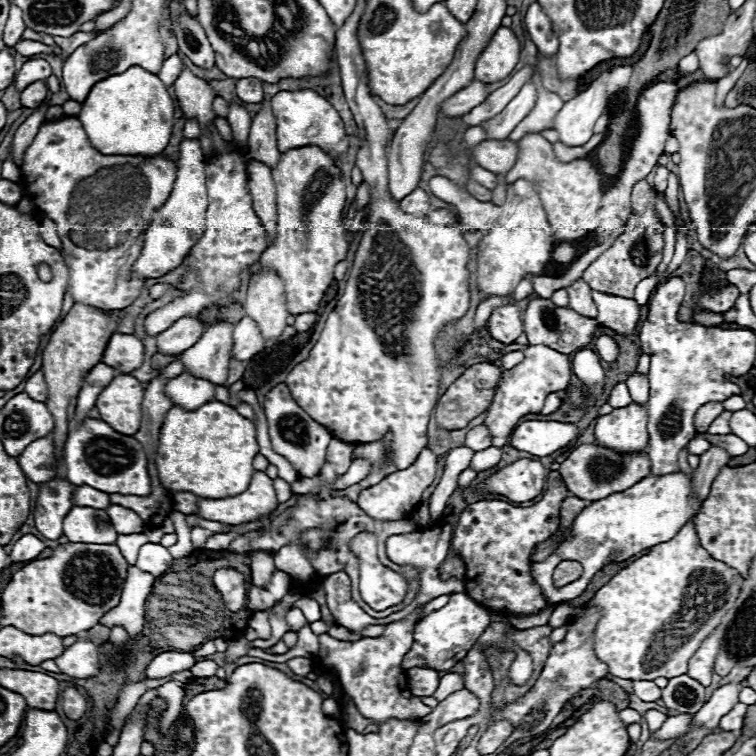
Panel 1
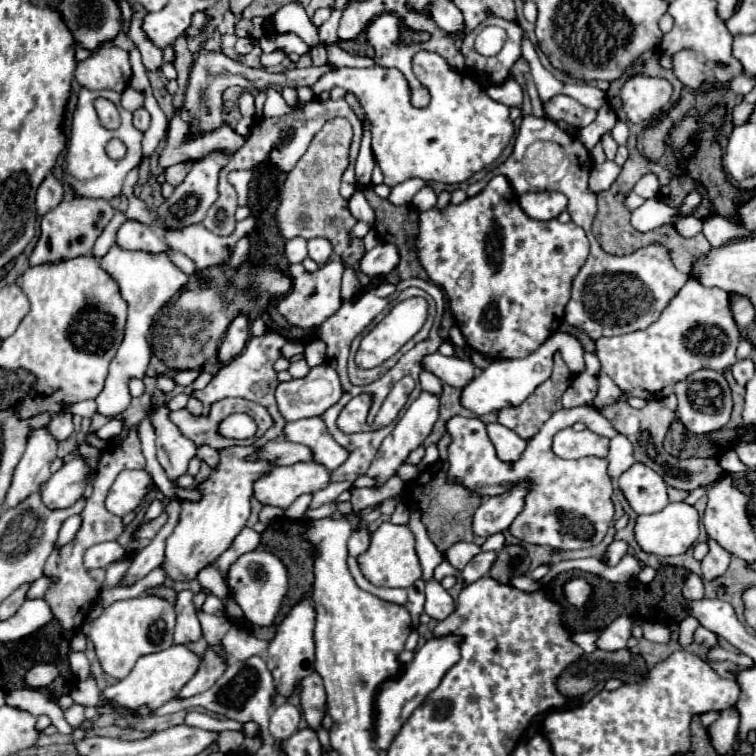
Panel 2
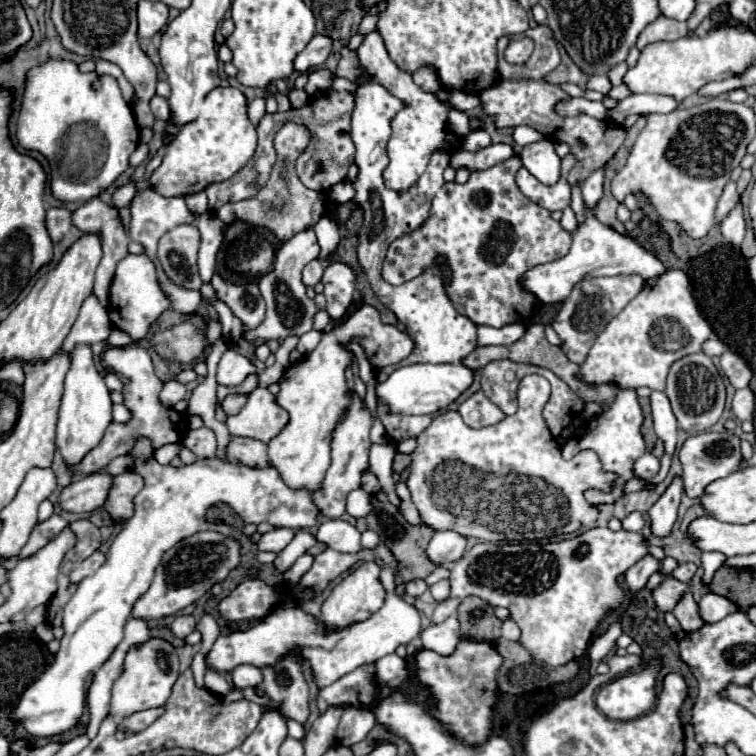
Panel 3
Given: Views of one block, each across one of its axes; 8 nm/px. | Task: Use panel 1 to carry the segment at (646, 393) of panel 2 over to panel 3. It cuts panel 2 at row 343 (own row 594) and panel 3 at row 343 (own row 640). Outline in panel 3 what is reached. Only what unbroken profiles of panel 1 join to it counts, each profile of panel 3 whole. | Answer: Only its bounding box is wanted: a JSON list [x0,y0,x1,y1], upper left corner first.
[580,270,712,390]

